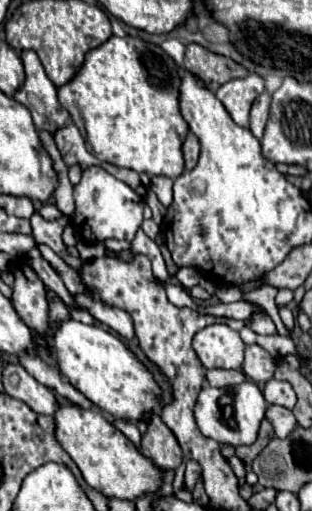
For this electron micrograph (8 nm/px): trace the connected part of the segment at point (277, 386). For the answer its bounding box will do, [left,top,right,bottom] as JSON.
[263,379,295,409]

